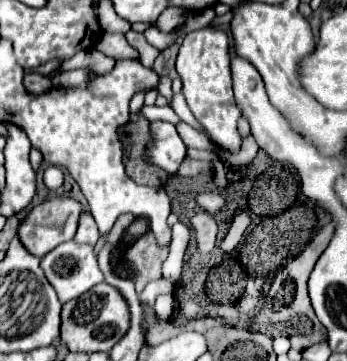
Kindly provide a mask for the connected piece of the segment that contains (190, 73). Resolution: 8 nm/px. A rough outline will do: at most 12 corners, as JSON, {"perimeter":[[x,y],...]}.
{"perimeter":[[228,33],[184,37],[182,91],[216,145],[236,153],[242,109]]}

